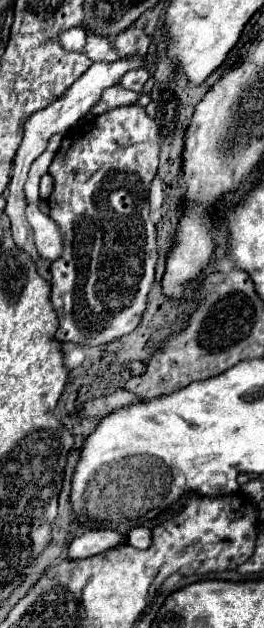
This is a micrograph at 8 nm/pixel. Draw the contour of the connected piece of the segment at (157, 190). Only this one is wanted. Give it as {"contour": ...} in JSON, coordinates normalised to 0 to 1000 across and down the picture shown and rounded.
{"contour":[[[591,279],[583,288],[576,288],[576,298],[568,298],[568,330],[576,330],[576,333],[598,333],[598,330],[614,326],[614,314],[621,314],[614,288],[606,288],[598,279]]]}

